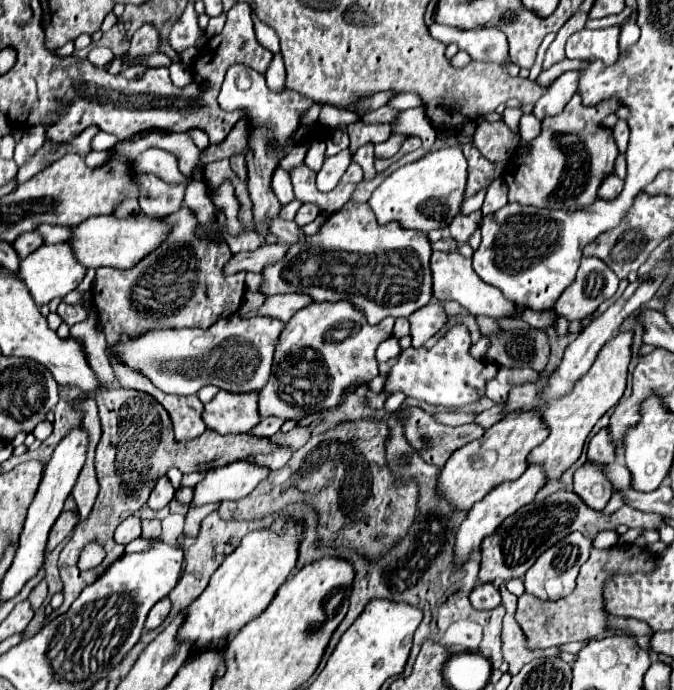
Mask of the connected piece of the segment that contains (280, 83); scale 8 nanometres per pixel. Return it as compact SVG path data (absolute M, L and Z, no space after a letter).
M274 55L274 59L270 61L264 77L266 77L270 89L284 89L284 61L282 61L282 55Z

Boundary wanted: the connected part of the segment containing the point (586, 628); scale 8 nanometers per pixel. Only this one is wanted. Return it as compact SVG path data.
M612 547L608 551L598 551L592 549L590 559L582 565L580 575L576 579L576 589L556 601L542 601L530 593L524 593L518 599L518 609L516 609L516 623L520 625L524 637L526 637L526 647L530 651L534 649L548 649L548 647L556 647L556 645L564 645L570 641L584 641L596 635L602 635L606 631L612 629L628 629L634 635L638 635L638 645L640 647L648 647L648 641L652 635L652 629L648 629L648 625L644 625L642 621L636 619L620 619L620 617L612 617L610 613L604 611L602 607L602 583L606 579L610 579L612 575L616 575L618 571L652 571L654 569L654 557L646 551L646 549L638 549L638 547Z

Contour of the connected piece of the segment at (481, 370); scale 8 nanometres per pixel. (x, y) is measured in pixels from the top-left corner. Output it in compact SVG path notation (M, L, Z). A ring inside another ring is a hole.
M464 325L452 327L432 349L406 349L400 353L398 363L392 367L386 391L402 391L408 397L422 399L432 405L460 407L478 401L484 395L486 381L496 375L498 367L490 361L476 361L470 355L470 335Z

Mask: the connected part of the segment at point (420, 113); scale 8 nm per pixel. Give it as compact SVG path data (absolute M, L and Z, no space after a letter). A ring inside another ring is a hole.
M424 107L402 111L398 115L398 119L391 125L391 129L392 132L420 137L424 149L432 147L432 143L436 139L436 129L432 127L432 123L430 123L430 119L426 116L426 109Z

